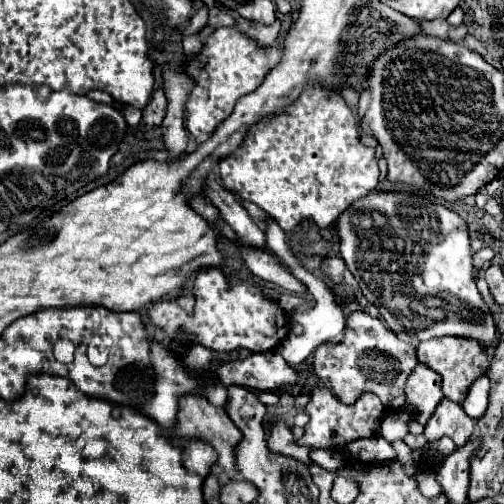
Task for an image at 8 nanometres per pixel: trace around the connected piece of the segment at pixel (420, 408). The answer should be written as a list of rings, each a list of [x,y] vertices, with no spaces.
[[[416,365],[414,373],[410,373],[406,381],[408,411],[414,415],[418,423],[426,425],[440,399],[442,399],[442,377],[438,377],[434,369],[426,369],[426,365]]]

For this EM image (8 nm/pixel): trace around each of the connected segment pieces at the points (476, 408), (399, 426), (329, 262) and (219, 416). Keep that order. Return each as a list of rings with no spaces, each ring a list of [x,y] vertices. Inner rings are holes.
[[[478,377],[478,381],[474,381],[474,385],[470,387],[470,393],[466,393],[466,401],[462,401],[464,411],[472,419],[478,419],[486,413],[488,393],[490,393],[490,379],[488,377]]]
[[[388,411],[388,417],[380,423],[380,435],[388,441],[402,441],[410,431],[408,431],[410,419],[406,419],[406,413],[402,411]]]
[[[330,255],[324,263],[322,263],[322,271],[334,281],[334,283],[340,283],[342,281],[342,271],[346,269],[346,263],[336,257],[336,255]]]
[[[184,395],[180,399],[180,411],[178,411],[178,423],[176,423],[176,435],[182,439],[200,439],[206,441],[208,445],[214,447],[218,461],[216,465],[230,477],[234,479],[238,475],[236,469],[236,447],[238,441],[242,441],[242,431],[230,421],[228,413],[222,407],[214,407],[208,403],[206,397],[200,395]]]

